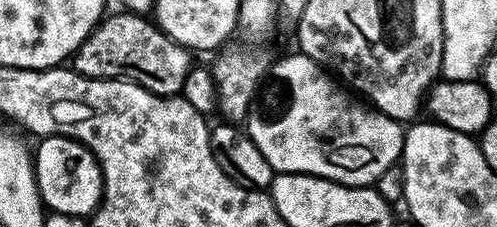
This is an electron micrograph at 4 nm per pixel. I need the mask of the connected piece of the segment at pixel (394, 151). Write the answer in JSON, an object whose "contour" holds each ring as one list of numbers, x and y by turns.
{"contour":[[294,52,279,59,277,63,272,63,271,74,281,74,281,78,289,82,289,87,293,90,293,107,289,114,285,114,285,118,281,118,281,122,273,122,273,126,269,126,269,122,252,122,248,117,243,126,251,140,255,140,255,148,259,148,263,156,267,156,267,164,271,164,274,172,313,174,317,178,326,178,344,186,373,186,379,176,387,172,387,168,398,165,401,149,405,147,402,123,368,105,357,106,358,99,348,89,338,85,334,75,320,62]]}

